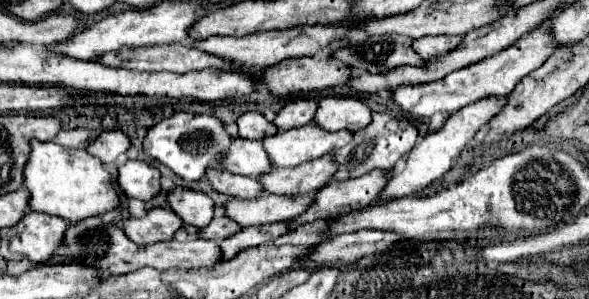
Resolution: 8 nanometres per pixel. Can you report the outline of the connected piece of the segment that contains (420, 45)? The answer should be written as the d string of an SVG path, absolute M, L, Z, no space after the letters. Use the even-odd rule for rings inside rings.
M424 36L420 40L416 40L412 46L416 48L416 52L420 52L420 56L424 60L434 60L436 56L444 56L448 52L452 52L452 48L458 48L460 44L460 36Z

